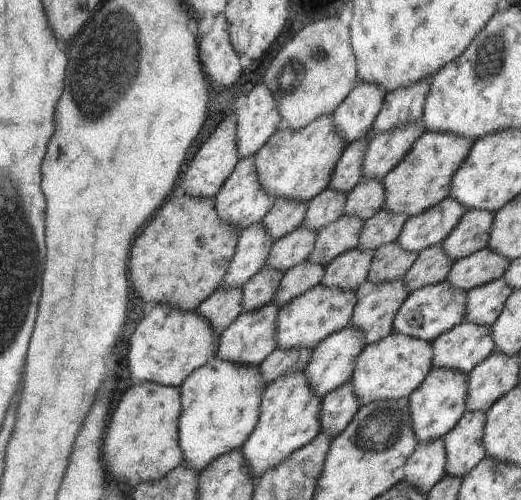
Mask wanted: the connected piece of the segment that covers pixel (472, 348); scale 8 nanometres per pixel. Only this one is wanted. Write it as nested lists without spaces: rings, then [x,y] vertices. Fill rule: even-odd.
[[[466,320],[434,339],[432,344],[434,367],[448,367],[467,375],[496,350],[492,328]]]

